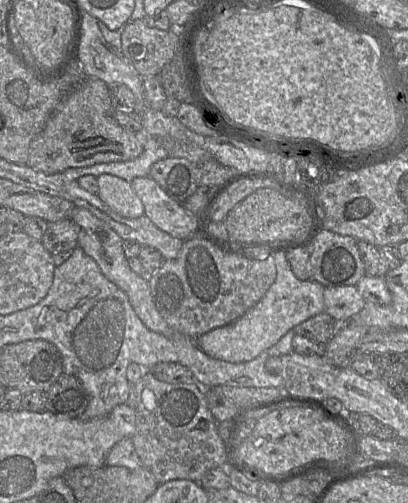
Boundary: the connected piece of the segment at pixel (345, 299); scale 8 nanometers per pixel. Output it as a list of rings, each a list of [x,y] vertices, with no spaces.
[[[355,285],[325,287],[323,297],[324,312],[339,323],[349,322],[366,304]]]

